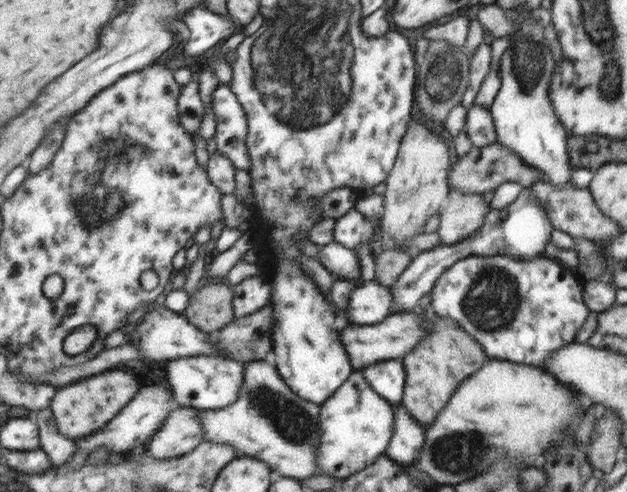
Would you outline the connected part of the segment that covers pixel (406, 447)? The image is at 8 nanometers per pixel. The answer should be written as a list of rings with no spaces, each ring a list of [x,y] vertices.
[[[403,403],[395,407],[397,426],[387,456],[398,463],[415,465],[427,444],[427,428],[417,421]]]

